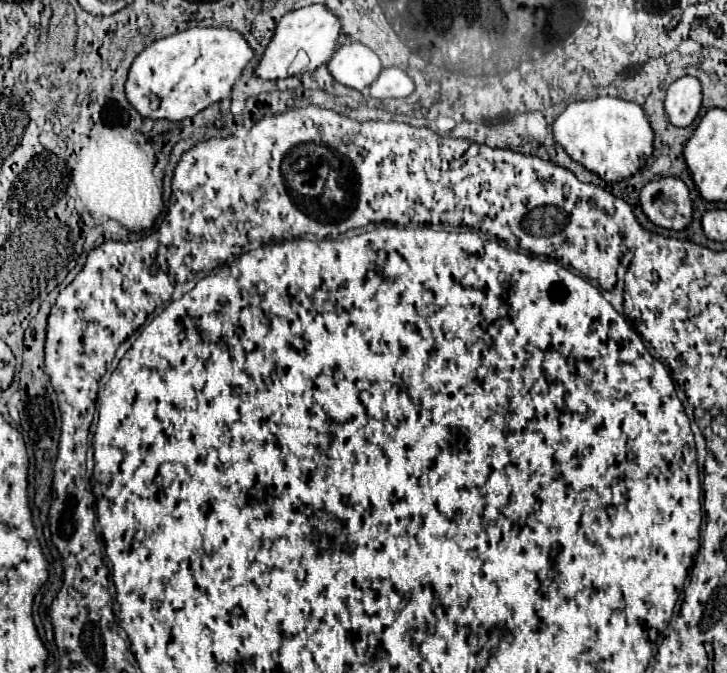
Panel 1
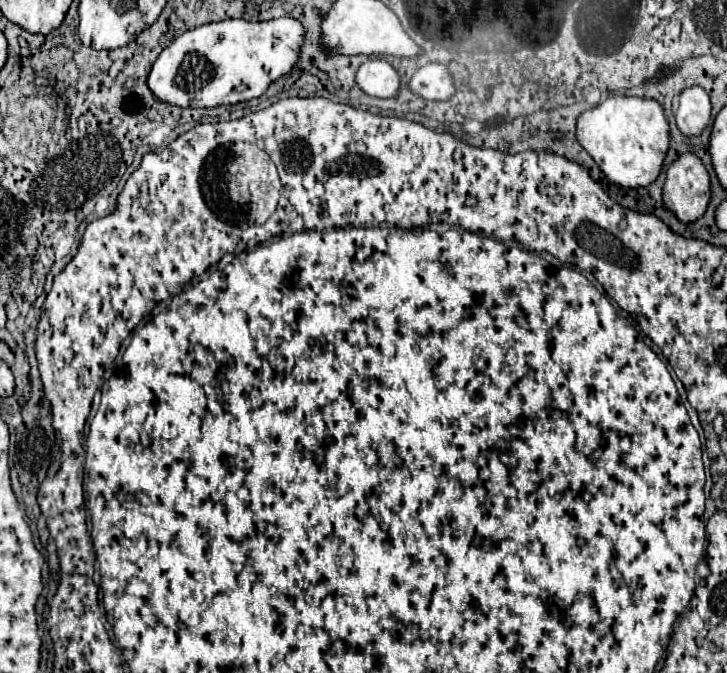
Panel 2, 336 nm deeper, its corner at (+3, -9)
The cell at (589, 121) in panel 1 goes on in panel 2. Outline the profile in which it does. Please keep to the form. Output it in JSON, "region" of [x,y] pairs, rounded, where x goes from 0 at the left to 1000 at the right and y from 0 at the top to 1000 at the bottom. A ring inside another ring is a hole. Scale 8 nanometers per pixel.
{"region":[[[842,141],[831,153],[817,162],[803,165],[792,183],[792,207],[795,212],[812,227],[812,233],[823,242],[828,257],[836,269],[853,278],[889,278],[902,269],[908,260],[922,201],[919,201],[919,180],[913,174],[911,159],[900,147],[880,147],[880,144],[861,144],[861,141]]]}

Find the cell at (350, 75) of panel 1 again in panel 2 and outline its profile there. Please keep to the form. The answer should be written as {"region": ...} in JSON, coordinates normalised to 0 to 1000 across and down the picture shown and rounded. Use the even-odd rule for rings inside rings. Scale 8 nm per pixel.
{"region":[[[517,85],[492,100],[490,126],[509,144],[542,144],[550,129],[550,114],[531,88]]]}

